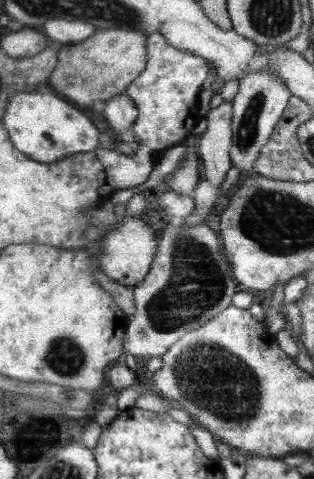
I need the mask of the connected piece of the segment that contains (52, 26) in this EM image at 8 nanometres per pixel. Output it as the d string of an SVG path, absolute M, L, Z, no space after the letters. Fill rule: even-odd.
M51 19L43 23L44 33L54 43L77 44L89 38L98 27L83 21Z

